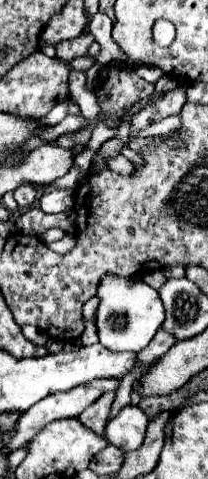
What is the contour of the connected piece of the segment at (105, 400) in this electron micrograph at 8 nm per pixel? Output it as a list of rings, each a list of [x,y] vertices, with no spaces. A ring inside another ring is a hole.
[[[114,393],[102,395],[94,405],[90,405],[88,409],[84,409],[78,415],[78,421],[82,421],[82,425],[90,427],[90,431],[94,431],[98,435],[104,435],[104,427],[106,427],[106,419],[108,419],[112,401],[114,401]]]

